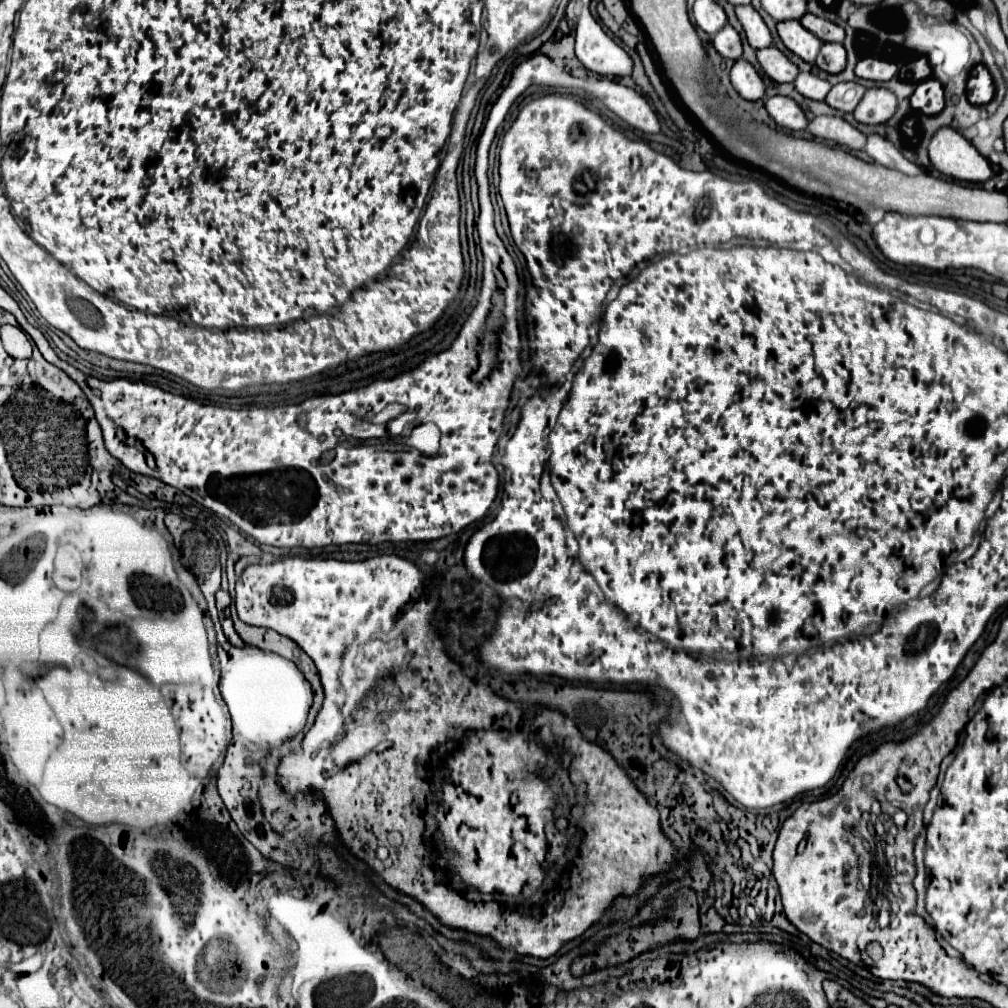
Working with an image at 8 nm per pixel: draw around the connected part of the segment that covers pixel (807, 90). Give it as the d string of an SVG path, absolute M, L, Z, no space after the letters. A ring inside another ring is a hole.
M798 73L798 77L794 79L794 87L804 97L822 101L828 95L828 91L830 91L832 85L826 79L820 79L820 77L812 75L812 73Z

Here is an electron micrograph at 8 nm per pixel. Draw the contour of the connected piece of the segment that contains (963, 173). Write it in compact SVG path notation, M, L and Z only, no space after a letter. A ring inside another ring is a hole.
M942 127L932 135L930 161L942 173L956 181L982 183L992 177L992 167L986 157L982 157L970 141L962 137L962 133L952 131L950 127Z

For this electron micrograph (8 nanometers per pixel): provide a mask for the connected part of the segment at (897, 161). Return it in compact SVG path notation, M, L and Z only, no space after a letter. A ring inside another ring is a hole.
M870 133L866 139L866 147L864 151L878 163L890 169L898 169L906 175L918 175L920 167L914 165L912 161L908 161L886 137L878 135L878 133Z

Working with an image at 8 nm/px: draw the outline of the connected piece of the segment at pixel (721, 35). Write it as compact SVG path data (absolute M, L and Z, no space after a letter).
M728 23L724 25L712 39L712 45L716 47L716 51L726 57L726 59L738 59L742 55L742 41L738 31Z

